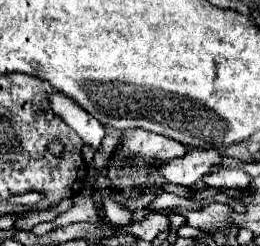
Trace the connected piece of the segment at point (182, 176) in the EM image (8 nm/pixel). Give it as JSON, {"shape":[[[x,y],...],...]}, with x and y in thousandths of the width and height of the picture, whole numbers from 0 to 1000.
{"shape":[[[723,610],[708,642],[669,642],[623,659],[600,691],[654,740],[692,756],[746,756],[785,707],[808,699],[815,675],[846,667],[846,618],[808,610]]]}

